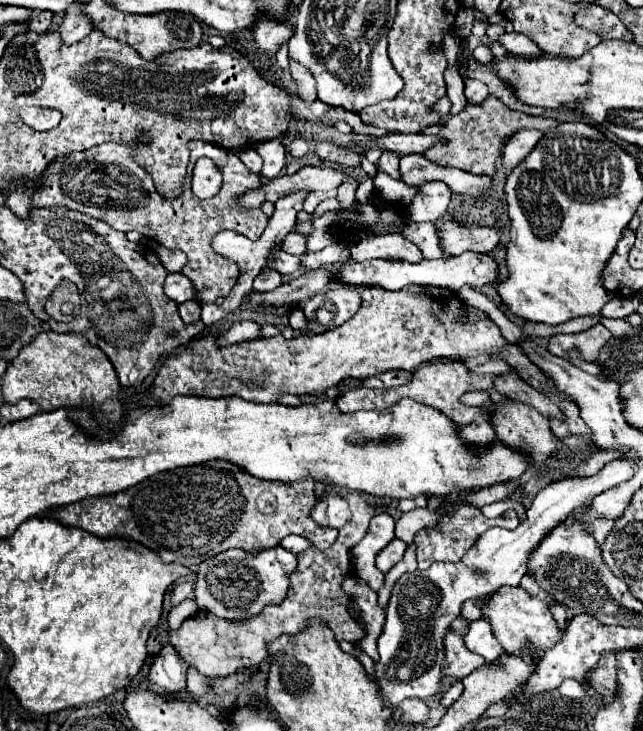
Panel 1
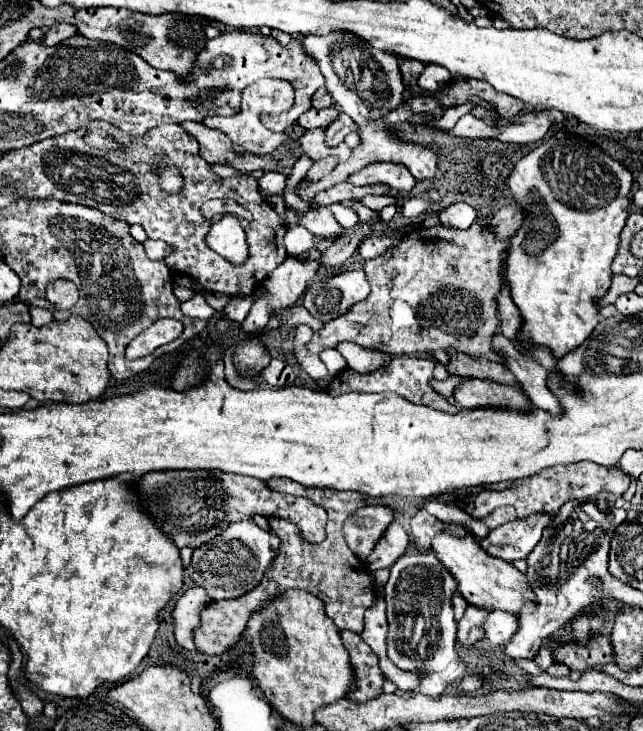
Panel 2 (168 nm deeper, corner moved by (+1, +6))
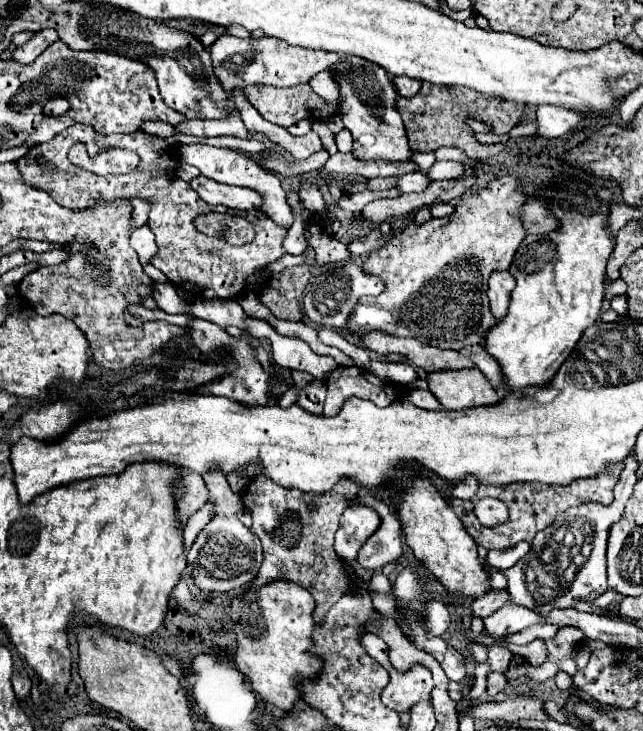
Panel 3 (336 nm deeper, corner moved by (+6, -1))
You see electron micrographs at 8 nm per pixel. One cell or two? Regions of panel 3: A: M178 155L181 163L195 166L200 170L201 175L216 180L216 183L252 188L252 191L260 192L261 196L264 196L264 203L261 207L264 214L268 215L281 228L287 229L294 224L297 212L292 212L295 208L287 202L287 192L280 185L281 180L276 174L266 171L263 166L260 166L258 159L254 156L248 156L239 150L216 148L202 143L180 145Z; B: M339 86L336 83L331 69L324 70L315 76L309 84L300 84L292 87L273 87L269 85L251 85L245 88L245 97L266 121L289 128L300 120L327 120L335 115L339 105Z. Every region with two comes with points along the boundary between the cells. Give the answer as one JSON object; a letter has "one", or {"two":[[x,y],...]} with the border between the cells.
{"A":"one","B":{"two":[[309,84],[318,96],[335,109]]}}

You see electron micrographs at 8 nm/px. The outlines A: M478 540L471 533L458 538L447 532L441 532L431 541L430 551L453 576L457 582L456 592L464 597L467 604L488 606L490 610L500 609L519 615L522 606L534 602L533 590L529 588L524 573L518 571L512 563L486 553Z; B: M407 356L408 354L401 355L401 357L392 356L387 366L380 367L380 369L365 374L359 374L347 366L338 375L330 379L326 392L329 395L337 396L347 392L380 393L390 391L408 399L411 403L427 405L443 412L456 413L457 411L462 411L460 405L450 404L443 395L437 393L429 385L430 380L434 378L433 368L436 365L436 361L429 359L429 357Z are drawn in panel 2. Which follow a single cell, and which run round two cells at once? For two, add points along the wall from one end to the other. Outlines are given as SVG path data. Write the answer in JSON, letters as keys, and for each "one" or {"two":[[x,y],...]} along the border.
{"A":"one","B":"one"}

